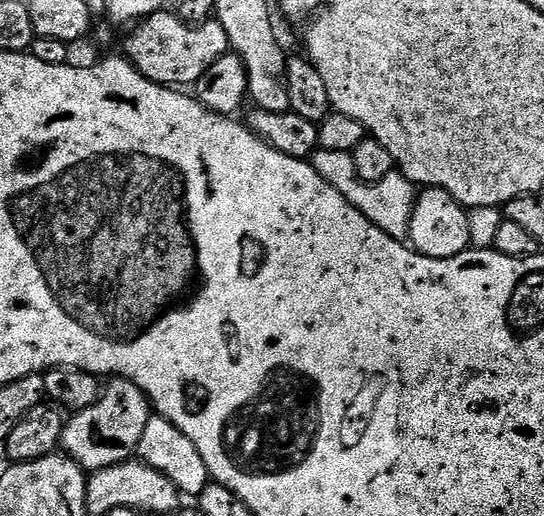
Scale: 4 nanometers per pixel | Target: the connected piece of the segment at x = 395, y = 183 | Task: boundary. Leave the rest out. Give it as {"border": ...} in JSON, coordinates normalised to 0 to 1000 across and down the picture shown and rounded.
{"border":[[[583,289],[570,314],[574,326],[601,355],[614,359],[614,366],[621,366],[621,374],[629,374],[629,382],[636,382],[636,390],[643,390],[643,397],[651,397],[651,405],[658,405],[658,413],[665,413],[682,432],[695,436],[695,444],[702,444],[702,452],[737,467],[752,461],[757,409],[768,378],[761,368],[761,357],[737,331],[721,331],[717,343],[710,343],[708,349],[695,355],[669,355],[651,343],[654,329],[643,293],[614,297]]]}

